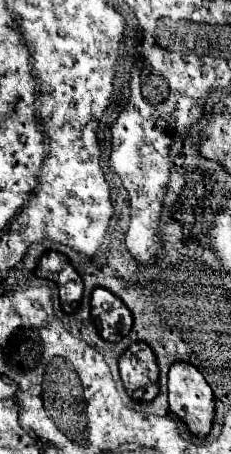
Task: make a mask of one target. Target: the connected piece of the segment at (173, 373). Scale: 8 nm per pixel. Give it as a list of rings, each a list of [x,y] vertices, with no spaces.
[[[178,361],[168,371],[168,401],[170,411],[178,415],[198,437],[206,437],[214,419],[212,389],[202,373],[186,363]]]

